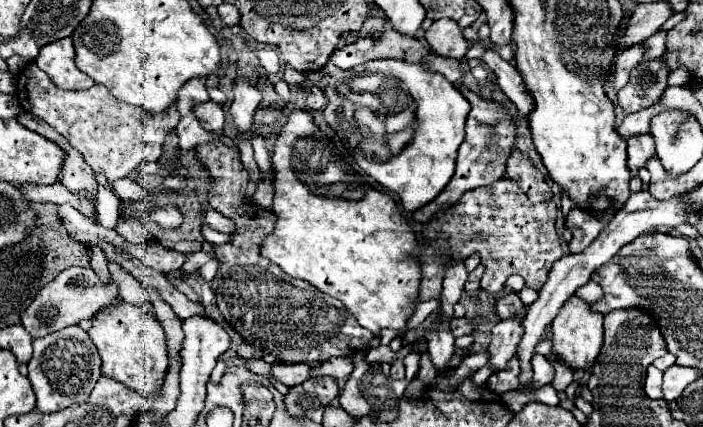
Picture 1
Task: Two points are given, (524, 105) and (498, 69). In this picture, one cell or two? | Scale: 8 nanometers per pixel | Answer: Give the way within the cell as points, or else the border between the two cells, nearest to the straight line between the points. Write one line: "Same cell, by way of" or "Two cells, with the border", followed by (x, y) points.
Same cell, by way of (512, 87)

